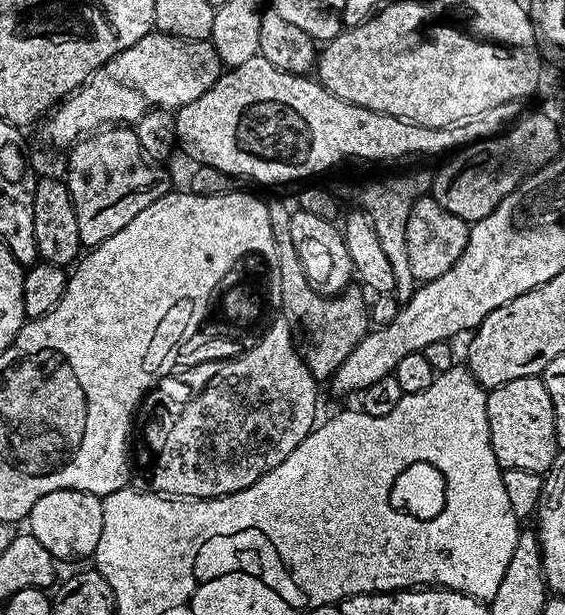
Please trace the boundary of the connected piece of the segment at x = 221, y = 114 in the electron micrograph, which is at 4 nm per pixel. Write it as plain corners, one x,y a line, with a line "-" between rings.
257,54
254,58
250,58
250,62
242,62
242,66
237,68
228,68
221,71
220,77
214,82
214,86
210,86
210,90
206,90
206,94
202,94
202,98
194,98
194,102
190,102
186,106
182,106
175,113
176,117
176,138
178,141
179,151
185,152
190,159
196,160
197,165
205,164
206,166
214,166
219,172
225,172
227,176
239,178
245,176
248,180
257,180
260,184
296,184
301,182
312,182
315,176
324,176
327,172
332,172
337,168
344,176
349,176
356,183
356,200
359,207
368,216
370,222
373,223
374,231
378,234
379,244
382,245
383,253
386,254
387,261
390,262
391,269
394,270
394,278
396,279
396,288
394,295
398,304
406,304
413,297
418,287
418,281
412,274
409,263
409,255
406,248
406,222
410,216
411,207
414,206
417,199
425,195
429,191
430,185
434,179
434,164
432,168
432,160
439,161
443,152
447,154
455,153
457,150
469,145
475,144
477,140
485,138
495,138
505,131
521,115
521,105
515,100
506,102
502,106
494,106
494,110
490,110
485,116
477,116
475,120
467,121
463,124
457,124
450,128
427,128
426,126
418,126
411,124
408,120
399,120
393,116
387,116
381,112
374,110
366,110
362,106
354,106
350,102
346,102
342,98
338,98
334,94
330,94
330,90
326,90
320,85
319,79
309,78
304,74
295,72
287,72
286,70
278,70
278,66
274,66
267,58

